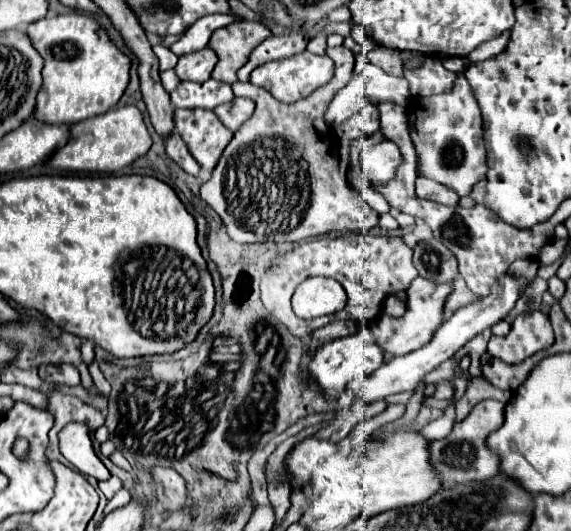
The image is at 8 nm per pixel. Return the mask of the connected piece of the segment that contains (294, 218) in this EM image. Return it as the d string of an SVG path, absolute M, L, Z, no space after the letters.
M344 46L328 48L326 54L334 60L332 80L312 92L308 98L294 104L278 102L274 96L270 96L268 90L262 90L250 82L232 84L236 96L246 96L256 102L256 112L238 128L230 144L224 148L212 178L202 184L200 196L216 210L230 238L236 242L300 242L310 236L322 236L328 232L370 232L378 226L378 212L370 208L340 172L340 167L346 167L346 163L338 160L336 132L324 122L324 110L328 102L354 76L354 54Z

